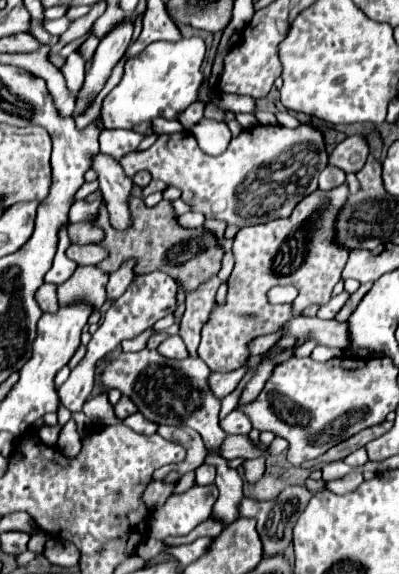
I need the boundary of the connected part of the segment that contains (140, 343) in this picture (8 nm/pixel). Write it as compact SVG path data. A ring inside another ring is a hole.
M148 328L148 330L142 332L140 336L136 336L136 338L132 338L132 340L124 340L124 342L122 342L122 350L124 350L124 352L138 352L138 350L146 348L146 342L148 342L148 338L150 338L154 332L156 332L154 328Z

